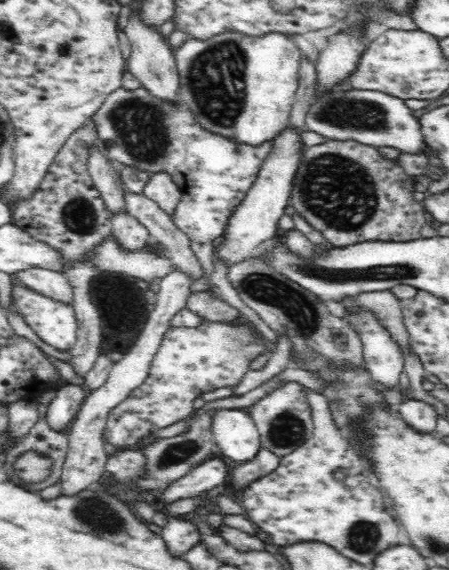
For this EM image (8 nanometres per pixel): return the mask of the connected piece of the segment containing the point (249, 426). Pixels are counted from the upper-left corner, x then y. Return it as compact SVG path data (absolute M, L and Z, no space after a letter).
M239 409L215 412L211 431L223 455L235 461L253 459L261 449L261 434L253 419Z

